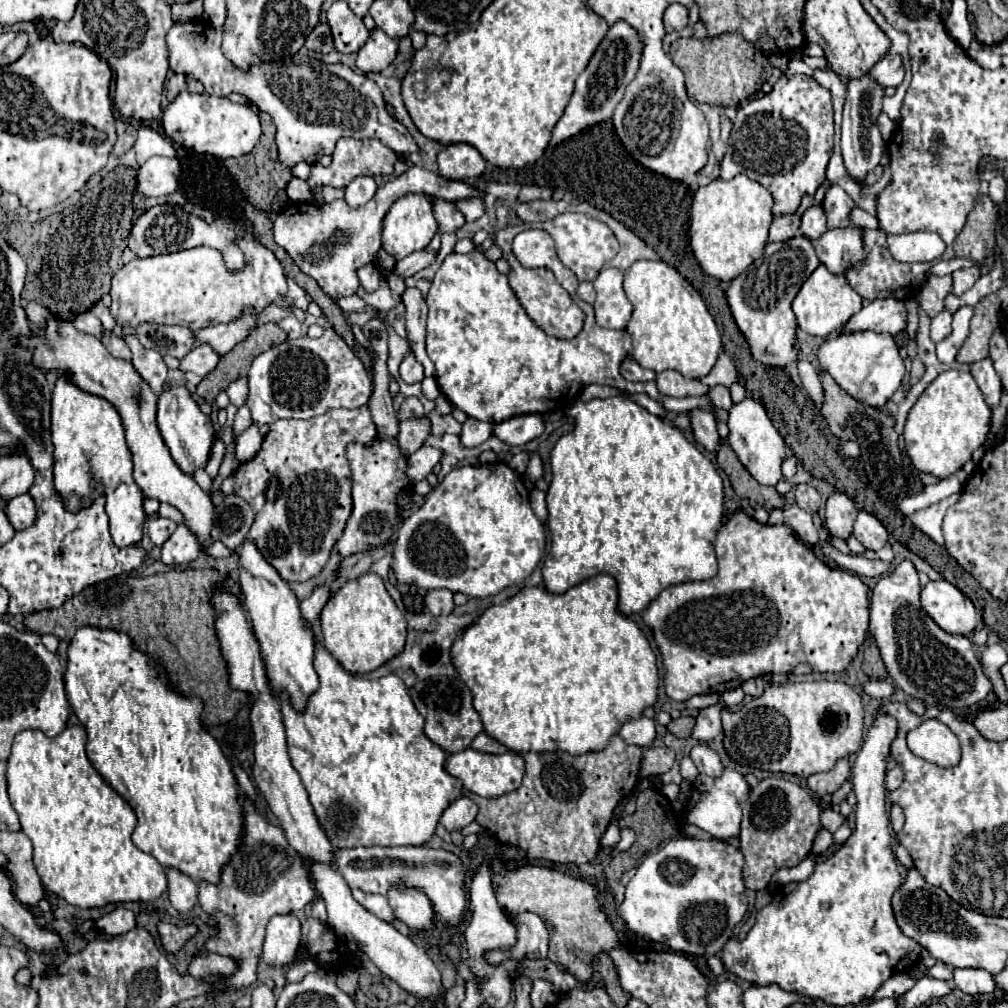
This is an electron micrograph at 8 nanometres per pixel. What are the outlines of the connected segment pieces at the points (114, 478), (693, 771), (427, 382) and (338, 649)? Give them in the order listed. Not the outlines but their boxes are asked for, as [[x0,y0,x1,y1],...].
[[52,373,144,547],[680,757,700,783],[421,379,440,399],[320,573,406,673]]

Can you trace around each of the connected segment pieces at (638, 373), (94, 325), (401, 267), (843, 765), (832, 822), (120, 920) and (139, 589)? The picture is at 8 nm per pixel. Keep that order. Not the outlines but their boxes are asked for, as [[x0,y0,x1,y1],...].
[[620,355,656,381],[74,311,106,339],[394,249,436,279],[808,759,850,795],[820,809,844,833],[94,907,136,935],[24,569,250,727]]

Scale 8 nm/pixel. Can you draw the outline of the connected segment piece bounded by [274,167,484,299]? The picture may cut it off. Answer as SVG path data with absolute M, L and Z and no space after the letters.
M410 167L400 177L390 179L380 187L376 197L372 197L364 207L352 209L344 199L338 199L330 205L312 205L312 203L294 203L284 213L280 213L274 221L274 239L280 247L288 251L288 255L296 261L296 265L314 277L322 291L332 297L348 297L354 295L360 287L356 271L376 259L376 253L382 245L382 221L390 211L392 203L408 193L420 193L426 197L438 197L450 203L484 197L484 191L468 185L466 181L444 179L442 175L434 175L422 167Z

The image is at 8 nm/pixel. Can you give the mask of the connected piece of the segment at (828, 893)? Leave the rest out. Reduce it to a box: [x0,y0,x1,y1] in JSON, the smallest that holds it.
[722,713,922,1007]

